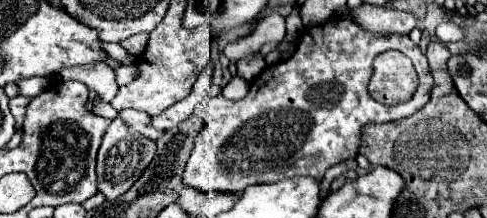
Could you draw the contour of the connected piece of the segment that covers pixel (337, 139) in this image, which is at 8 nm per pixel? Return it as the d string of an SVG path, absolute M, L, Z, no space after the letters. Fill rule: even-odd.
M347 17L325 21L323 25L315 25L303 31L293 57L289 57L283 63L265 67L251 81L249 93L243 99L231 101L231 99L225 99L223 95L217 95L203 101L203 107L201 107L203 129L197 135L195 149L185 165L183 183L187 187L205 191L209 195L215 195L215 193L235 195L235 193L243 193L251 185L275 183L295 175L307 175L307 177L313 177L315 181L321 181L329 167L347 159L355 159L359 155L361 129L367 123L399 121L417 113L421 107L427 105L431 97L431 89L433 89L433 77L429 71L427 57L407 35L387 35L387 37L375 35L371 31L365 31L363 27L359 27L355 21ZM389 49L397 49L403 55L407 55L413 61L419 75L419 85L413 97L397 105L377 103L367 91L367 83L373 73L373 59L379 53Z

